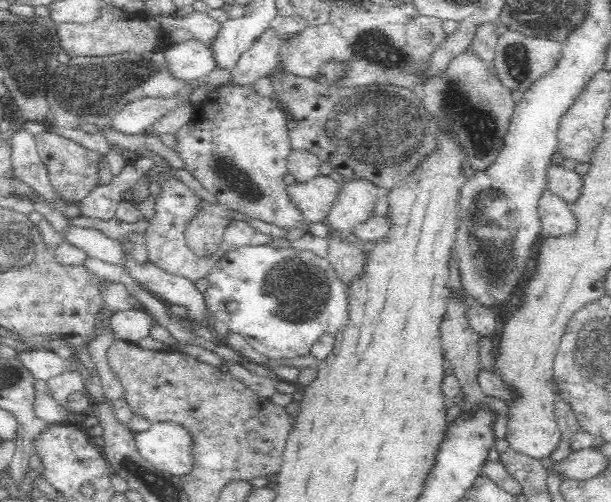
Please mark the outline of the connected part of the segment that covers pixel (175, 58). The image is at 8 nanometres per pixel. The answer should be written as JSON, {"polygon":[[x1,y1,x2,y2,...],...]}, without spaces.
{"polygon":[[195,37,185,39,164,52,172,72,187,81,203,79,218,64,212,44]]}

